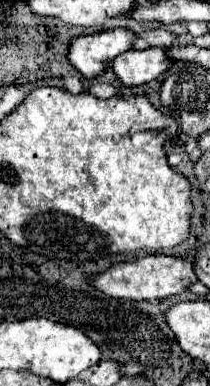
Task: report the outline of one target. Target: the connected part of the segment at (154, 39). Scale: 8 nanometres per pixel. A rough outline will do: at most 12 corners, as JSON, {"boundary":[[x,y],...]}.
{"boundary":[[146,29],[134,49],[172,47],[176,35],[164,29]]}

